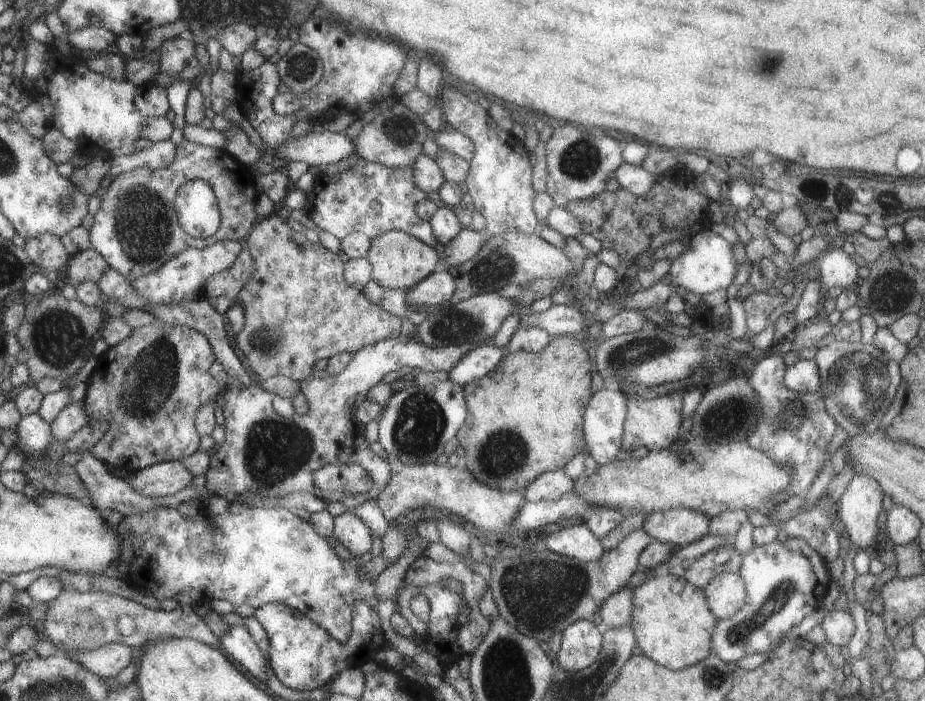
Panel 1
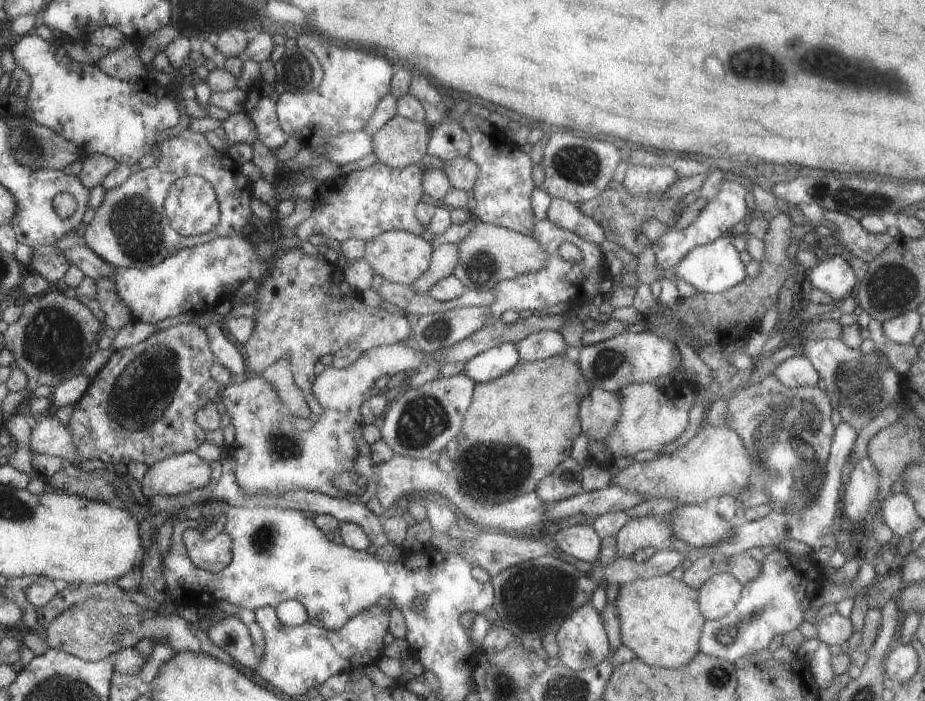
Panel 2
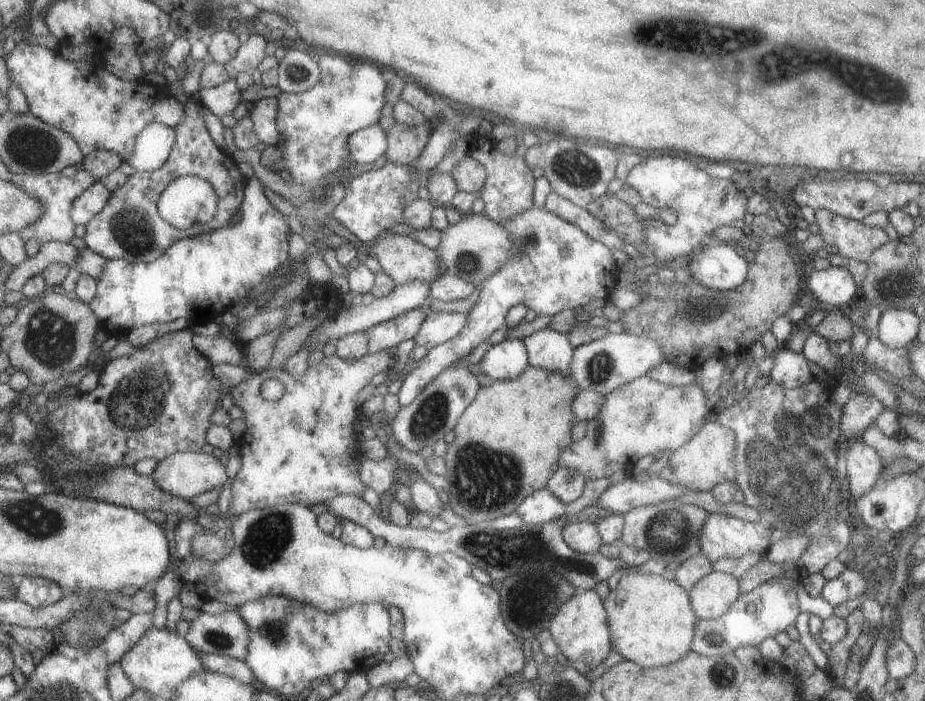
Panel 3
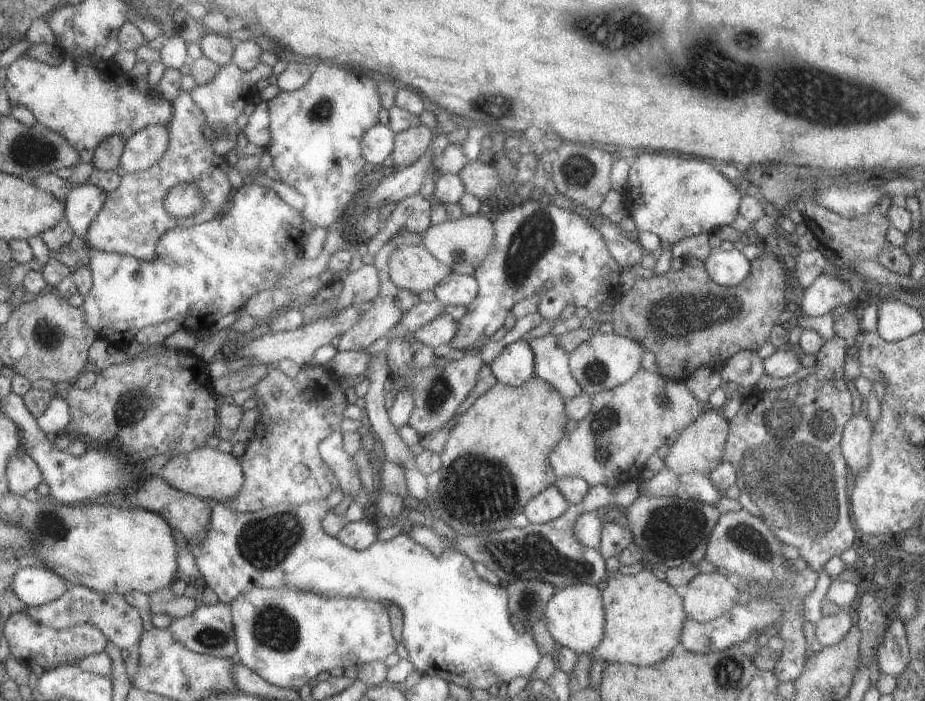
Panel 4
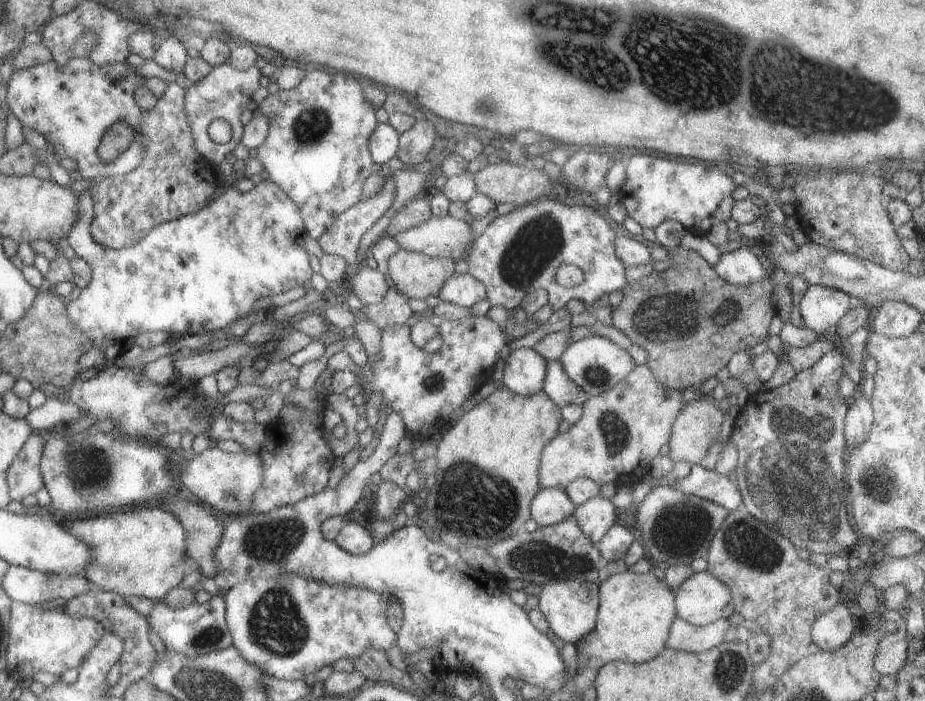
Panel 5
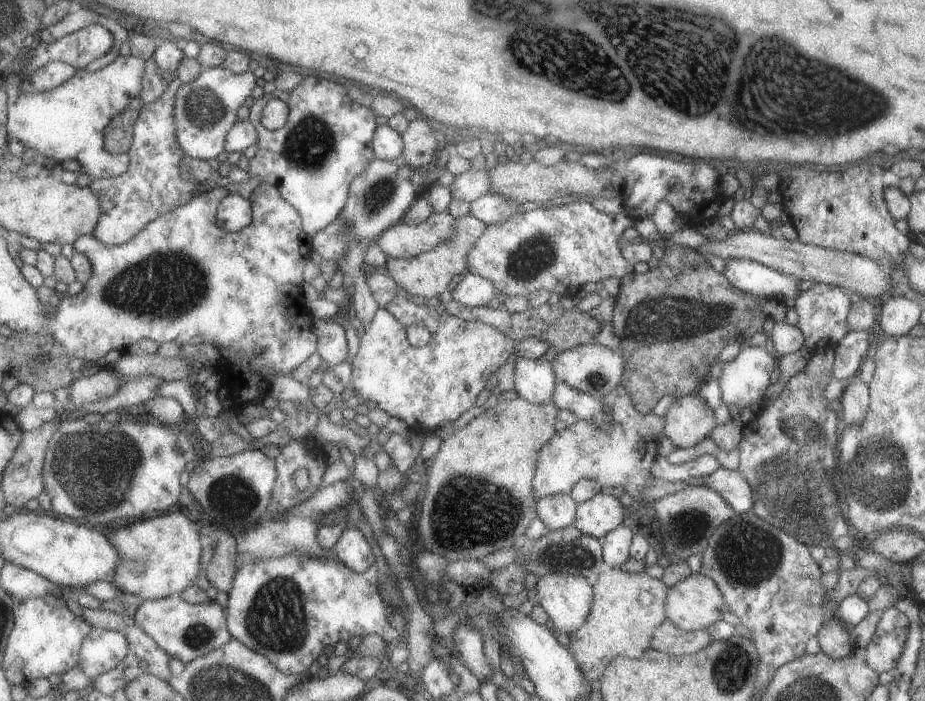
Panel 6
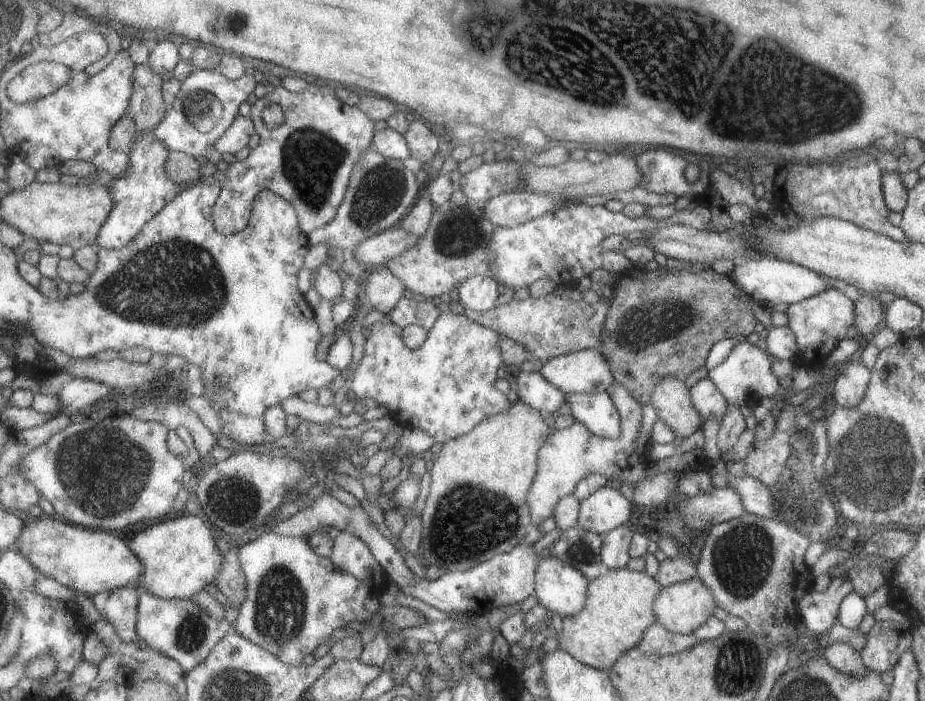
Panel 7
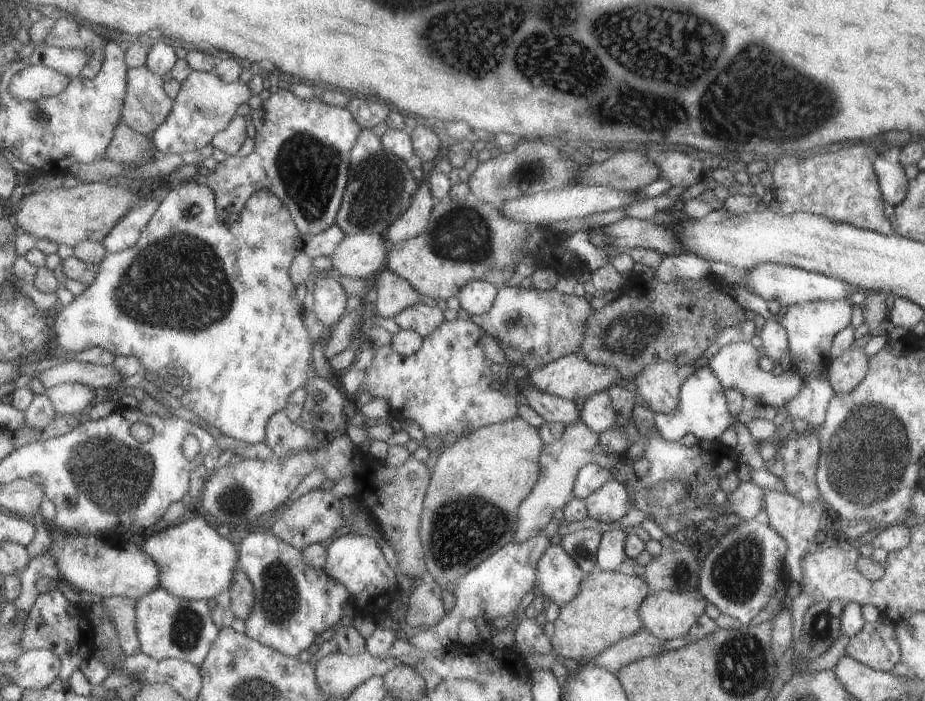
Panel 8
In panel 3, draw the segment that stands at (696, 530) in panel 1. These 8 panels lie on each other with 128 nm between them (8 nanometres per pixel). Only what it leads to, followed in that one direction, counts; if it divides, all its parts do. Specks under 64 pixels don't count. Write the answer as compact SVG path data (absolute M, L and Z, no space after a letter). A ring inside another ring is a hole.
M719 512L706 513L697 537L701 553L712 562L716 562L724 556L738 558L751 552L759 552L761 556L764 556L770 546L770 531L765 524L745 521Z

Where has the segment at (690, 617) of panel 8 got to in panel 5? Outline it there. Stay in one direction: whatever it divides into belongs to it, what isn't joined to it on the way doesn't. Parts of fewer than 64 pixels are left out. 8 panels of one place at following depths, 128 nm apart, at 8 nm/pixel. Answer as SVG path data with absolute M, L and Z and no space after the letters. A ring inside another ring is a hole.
M708 571L694 572L673 593L677 618L691 625L730 618L735 611L730 589Z

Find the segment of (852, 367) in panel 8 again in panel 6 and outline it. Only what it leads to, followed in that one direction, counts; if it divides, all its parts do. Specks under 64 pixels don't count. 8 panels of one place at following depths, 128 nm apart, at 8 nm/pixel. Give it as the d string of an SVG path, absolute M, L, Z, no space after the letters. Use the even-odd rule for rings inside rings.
M858 374L849 378L847 384L839 397L841 422L843 425L861 425L869 409L869 385L862 382Z

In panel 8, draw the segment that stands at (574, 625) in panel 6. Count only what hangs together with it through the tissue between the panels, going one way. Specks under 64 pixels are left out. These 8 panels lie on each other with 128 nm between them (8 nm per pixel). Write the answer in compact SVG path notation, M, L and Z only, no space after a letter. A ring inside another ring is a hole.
M557 544L548 546L536 562L535 586L542 590L544 597L560 607L578 594L584 576L586 574L570 558L570 554Z

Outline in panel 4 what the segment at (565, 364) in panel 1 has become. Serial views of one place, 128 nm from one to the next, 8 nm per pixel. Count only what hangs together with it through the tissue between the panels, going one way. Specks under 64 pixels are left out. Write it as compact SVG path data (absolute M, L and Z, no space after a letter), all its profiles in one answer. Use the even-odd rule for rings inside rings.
M536 376L517 387L497 382L482 393L458 418L441 454L442 479L432 501L436 500L438 504L438 510L442 514L440 518L449 526L454 526L457 533L463 535L489 533L513 526L512 521L516 514L523 512L526 504L539 492L554 485L558 477L549 463L547 454L550 454L568 432L565 429L569 421L565 402L561 394L558 394L545 380Z

